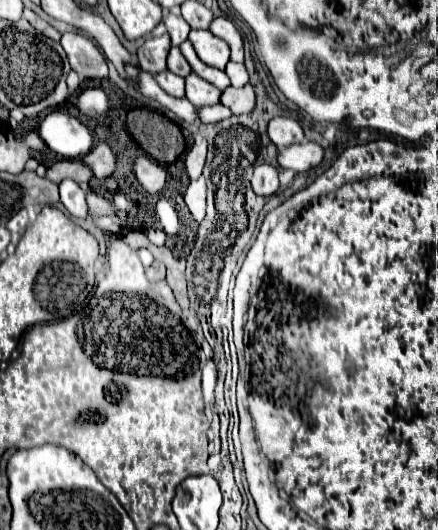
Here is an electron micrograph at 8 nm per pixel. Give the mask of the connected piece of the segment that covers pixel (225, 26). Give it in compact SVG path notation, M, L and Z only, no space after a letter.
M215 18L211 22L209 30L211 30L211 34L215 34L217 38L221 38L229 44L233 62L243 62L243 40L241 40L241 34L235 30L235 26L229 18Z

